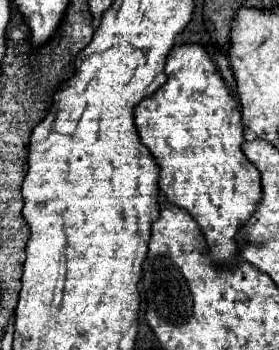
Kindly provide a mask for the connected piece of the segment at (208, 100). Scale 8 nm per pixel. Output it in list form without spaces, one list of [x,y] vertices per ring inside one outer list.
[[[182,43],[174,45],[170,53],[166,59],[168,81],[156,93],[136,105],[134,123],[142,143],[150,149],[160,169],[160,191],[168,201],[186,209],[200,225],[200,231],[204,233],[210,247],[210,259],[220,265],[232,267],[238,259],[238,243],[234,237],[262,197],[260,171],[242,155],[240,145],[244,141],[244,125],[240,107],[226,89],[224,79],[216,71],[216,65],[210,61],[206,49],[196,43]]]

